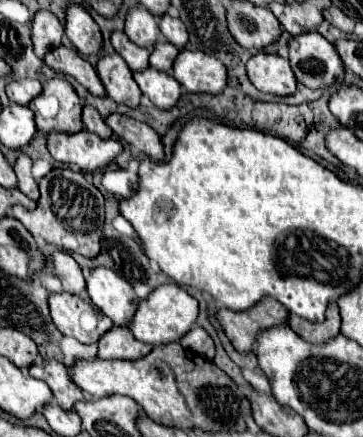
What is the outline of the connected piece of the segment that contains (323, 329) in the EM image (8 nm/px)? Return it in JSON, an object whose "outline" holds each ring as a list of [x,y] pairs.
{"outline":[[[331,302],[329,310],[327,310],[327,318],[323,324],[313,324],[313,322],[307,322],[295,314],[291,314],[289,318],[289,326],[307,342],[311,344],[325,344],[327,340],[335,338],[339,334],[339,324],[341,324],[341,318],[339,318],[339,308],[335,302]]]}

